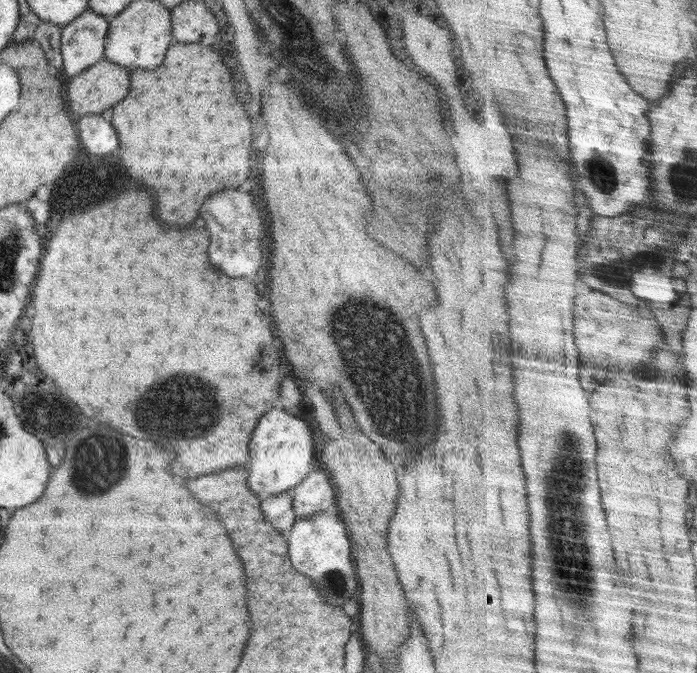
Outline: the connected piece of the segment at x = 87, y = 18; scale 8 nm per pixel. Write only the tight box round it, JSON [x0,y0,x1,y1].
[60,8,108,76]

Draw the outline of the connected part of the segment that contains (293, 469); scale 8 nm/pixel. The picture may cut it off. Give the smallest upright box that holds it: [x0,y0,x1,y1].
[246,405,314,502]

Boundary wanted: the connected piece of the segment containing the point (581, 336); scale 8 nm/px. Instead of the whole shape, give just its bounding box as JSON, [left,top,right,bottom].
[574,292,669,384]

